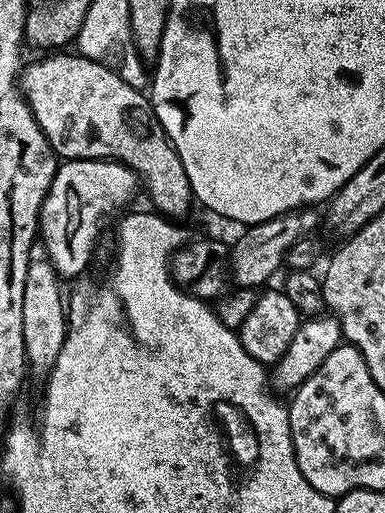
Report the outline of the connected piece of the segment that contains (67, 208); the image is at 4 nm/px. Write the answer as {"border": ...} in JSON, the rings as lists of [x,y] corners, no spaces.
{"border":[[[74,158],[57,165],[56,175],[40,209],[38,230],[48,250],[49,260],[61,279],[76,278],[87,268],[96,250],[104,217],[115,210],[123,211],[123,206],[135,196],[136,190],[138,194],[136,171],[121,162]]]}

